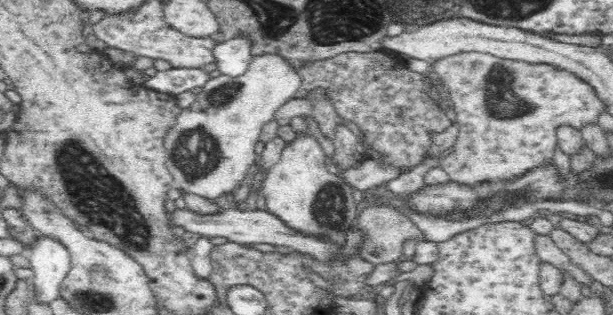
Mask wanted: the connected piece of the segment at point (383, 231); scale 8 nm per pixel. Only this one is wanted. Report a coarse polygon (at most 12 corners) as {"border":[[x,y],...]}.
{"border":[[387,203],[363,209],[359,256],[374,265],[397,259],[407,239],[424,240]]}

